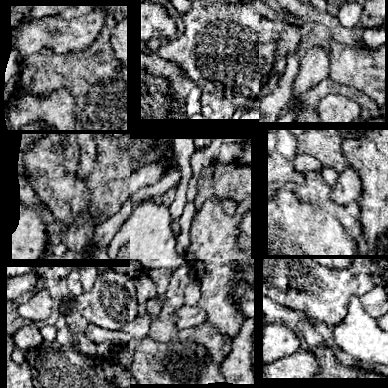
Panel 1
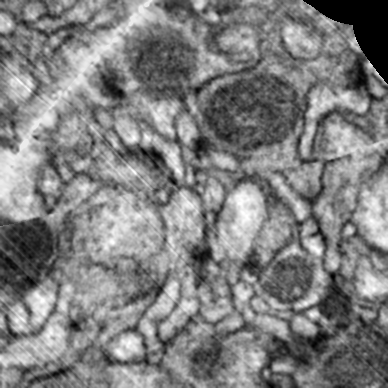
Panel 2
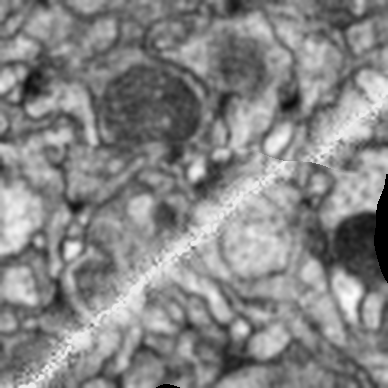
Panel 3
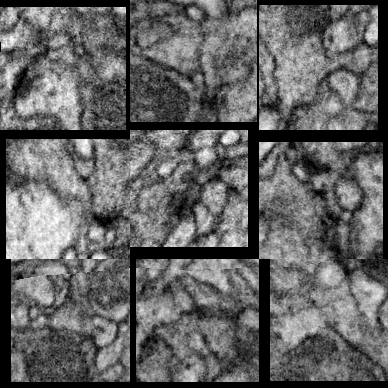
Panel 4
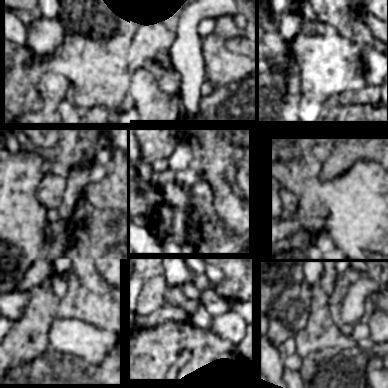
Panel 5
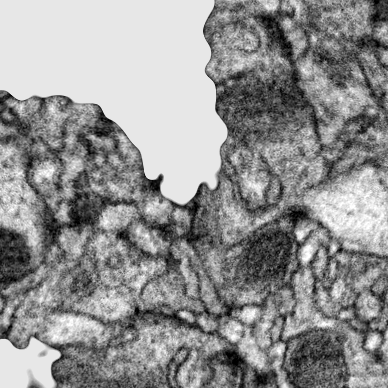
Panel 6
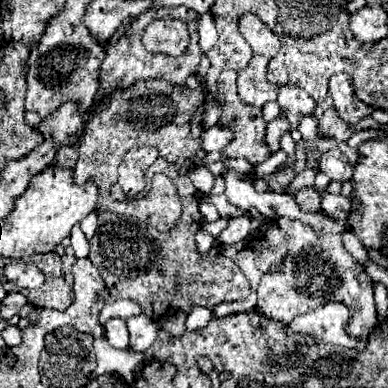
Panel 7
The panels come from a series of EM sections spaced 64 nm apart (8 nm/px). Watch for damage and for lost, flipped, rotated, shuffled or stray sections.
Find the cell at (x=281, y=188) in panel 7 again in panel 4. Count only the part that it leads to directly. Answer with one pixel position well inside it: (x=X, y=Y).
(x=243, y=172)

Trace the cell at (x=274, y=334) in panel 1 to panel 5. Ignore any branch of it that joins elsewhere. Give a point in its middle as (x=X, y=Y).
(x=75, y=337)

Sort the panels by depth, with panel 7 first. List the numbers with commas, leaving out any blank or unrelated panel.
7, 6, 5, 4, 3, 2, 1

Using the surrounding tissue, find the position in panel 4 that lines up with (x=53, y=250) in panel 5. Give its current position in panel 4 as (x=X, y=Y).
(x=348, y=251)

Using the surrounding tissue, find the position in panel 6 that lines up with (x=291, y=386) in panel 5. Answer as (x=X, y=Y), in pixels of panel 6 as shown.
(x=275, y=372)

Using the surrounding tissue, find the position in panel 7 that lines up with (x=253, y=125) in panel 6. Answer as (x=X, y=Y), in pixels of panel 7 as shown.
(x=133, y=131)

